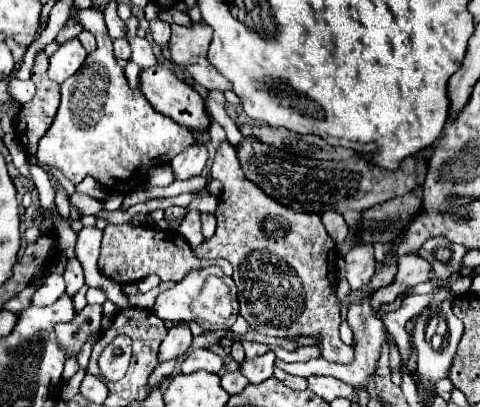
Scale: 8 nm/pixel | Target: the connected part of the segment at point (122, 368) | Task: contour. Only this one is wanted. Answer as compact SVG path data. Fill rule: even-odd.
M119 336L117 340L113 340L105 352L99 358L99 368L101 374L107 380L119 380L121 376L125 376L127 366L129 366L129 356L131 356L131 344L127 336Z

